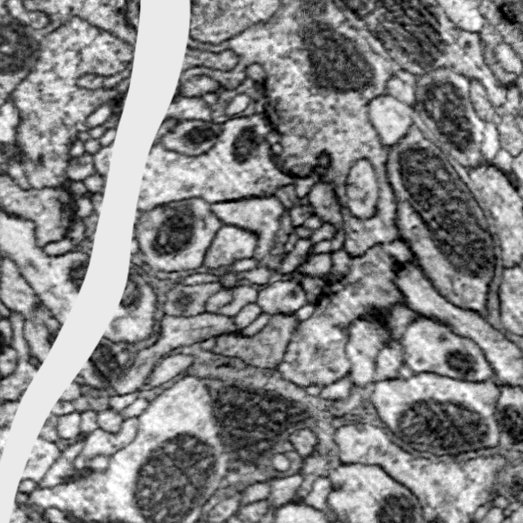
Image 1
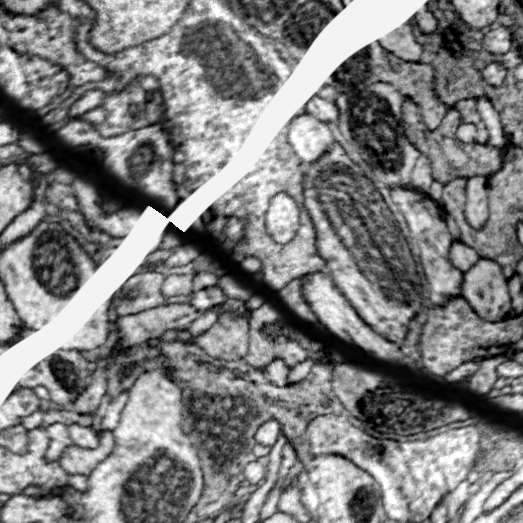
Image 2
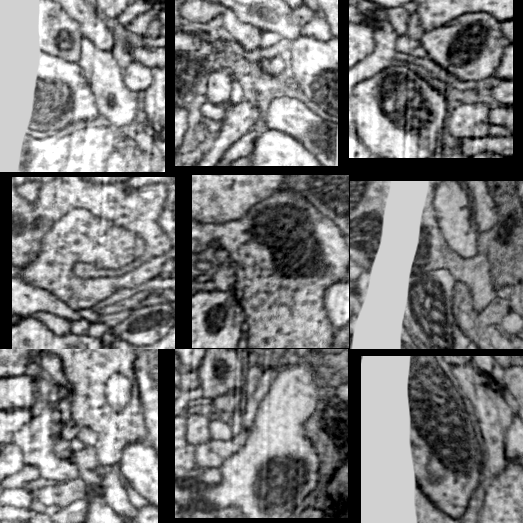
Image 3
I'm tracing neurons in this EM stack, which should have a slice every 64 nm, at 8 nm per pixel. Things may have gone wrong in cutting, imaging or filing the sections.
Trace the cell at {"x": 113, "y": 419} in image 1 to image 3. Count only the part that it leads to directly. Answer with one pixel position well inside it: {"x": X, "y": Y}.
{"x": 218, "y": 429}

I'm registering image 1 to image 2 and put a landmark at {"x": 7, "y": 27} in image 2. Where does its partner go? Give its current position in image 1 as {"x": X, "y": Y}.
{"x": 77, "y": 1}

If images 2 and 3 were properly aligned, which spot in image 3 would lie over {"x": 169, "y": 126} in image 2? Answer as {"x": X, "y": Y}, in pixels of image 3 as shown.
{"x": 238, "y": 299}

